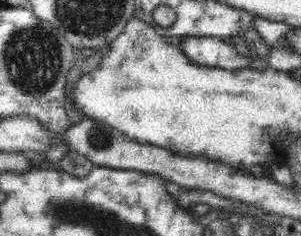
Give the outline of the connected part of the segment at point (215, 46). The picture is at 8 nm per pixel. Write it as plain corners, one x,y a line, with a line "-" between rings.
188,37
181,47
186,58
200,66
230,71
249,68
248,59
241,57
230,41
219,37

